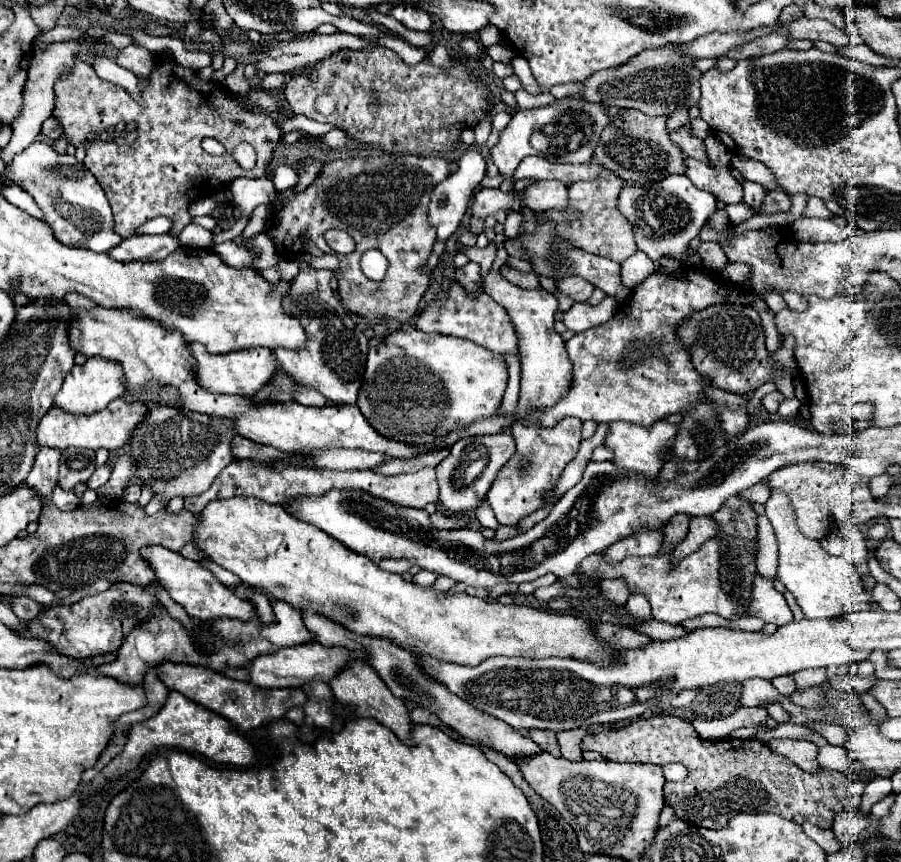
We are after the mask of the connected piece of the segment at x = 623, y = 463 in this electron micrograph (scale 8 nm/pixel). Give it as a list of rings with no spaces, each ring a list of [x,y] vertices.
[[[612,422],[608,438],[606,438],[606,446],[614,450],[614,460],[612,460],[614,464],[620,464],[620,468],[630,468],[634,472],[646,474],[648,478],[654,478],[658,476],[662,468],[662,454],[670,450],[676,434],[678,434],[678,426],[668,424],[668,422],[658,422],[650,428],[640,428],[636,424],[624,424],[624,422]]]

